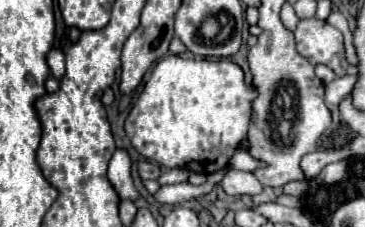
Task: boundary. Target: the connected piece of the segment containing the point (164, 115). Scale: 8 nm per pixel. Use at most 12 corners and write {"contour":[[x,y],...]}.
{"contour":[[163,56],[125,120],[147,160],[213,174],[255,86],[225,58]]}

